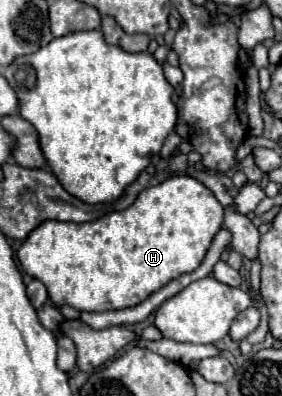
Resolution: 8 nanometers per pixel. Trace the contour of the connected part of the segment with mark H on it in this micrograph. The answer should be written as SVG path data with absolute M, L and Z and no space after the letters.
M174 175L156 187L144 189L128 209L114 211L96 221L44 221L22 243L18 261L28 275L40 279L46 285L50 301L56 307L70 305L78 311L110 311L110 307L126 309L142 303L150 293L158 291L182 273L194 271L202 263L222 223L224 207L214 197L214 193L208 187L200 185L196 177Z

